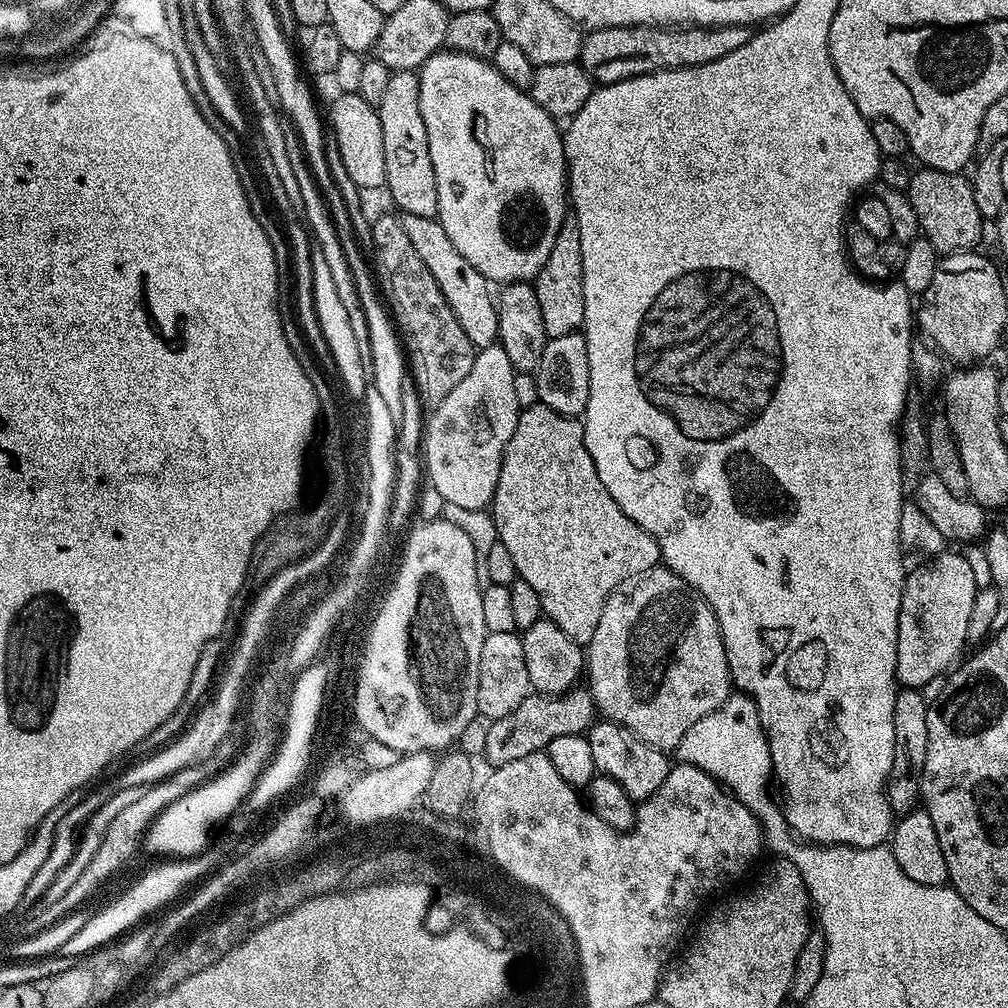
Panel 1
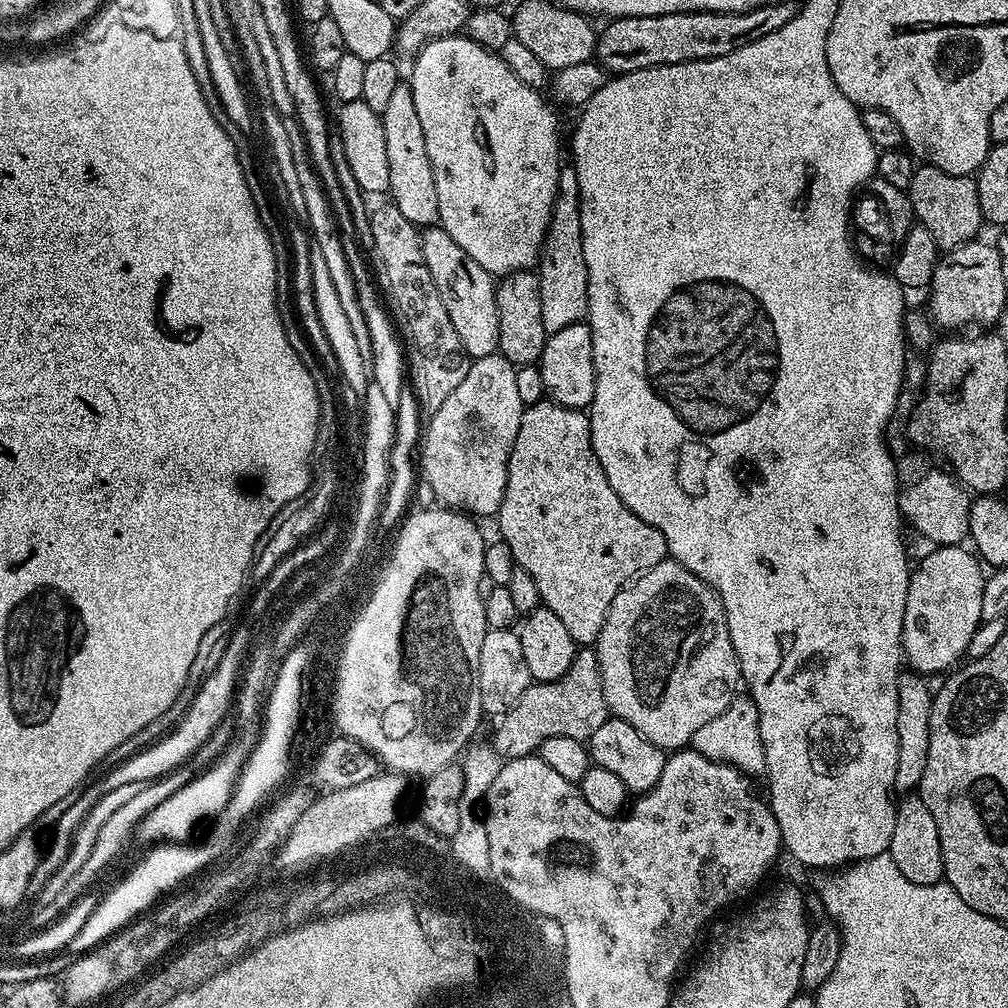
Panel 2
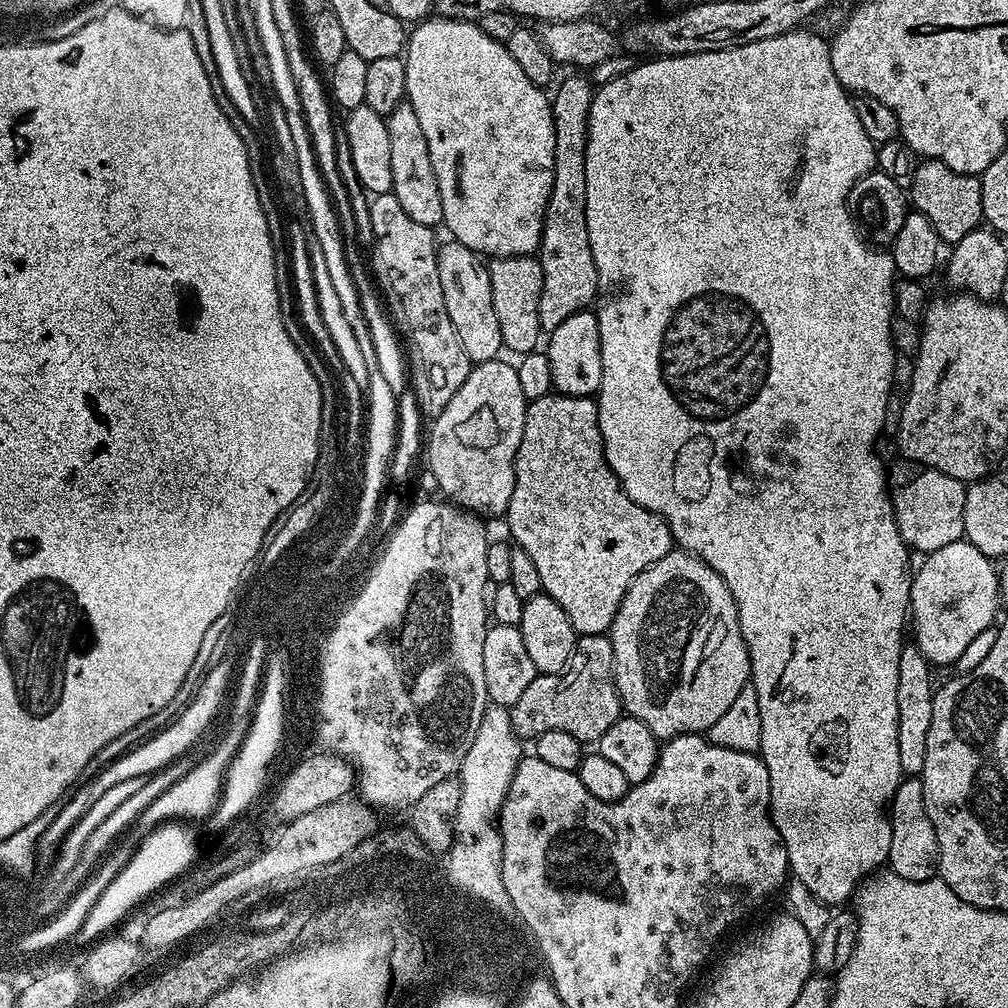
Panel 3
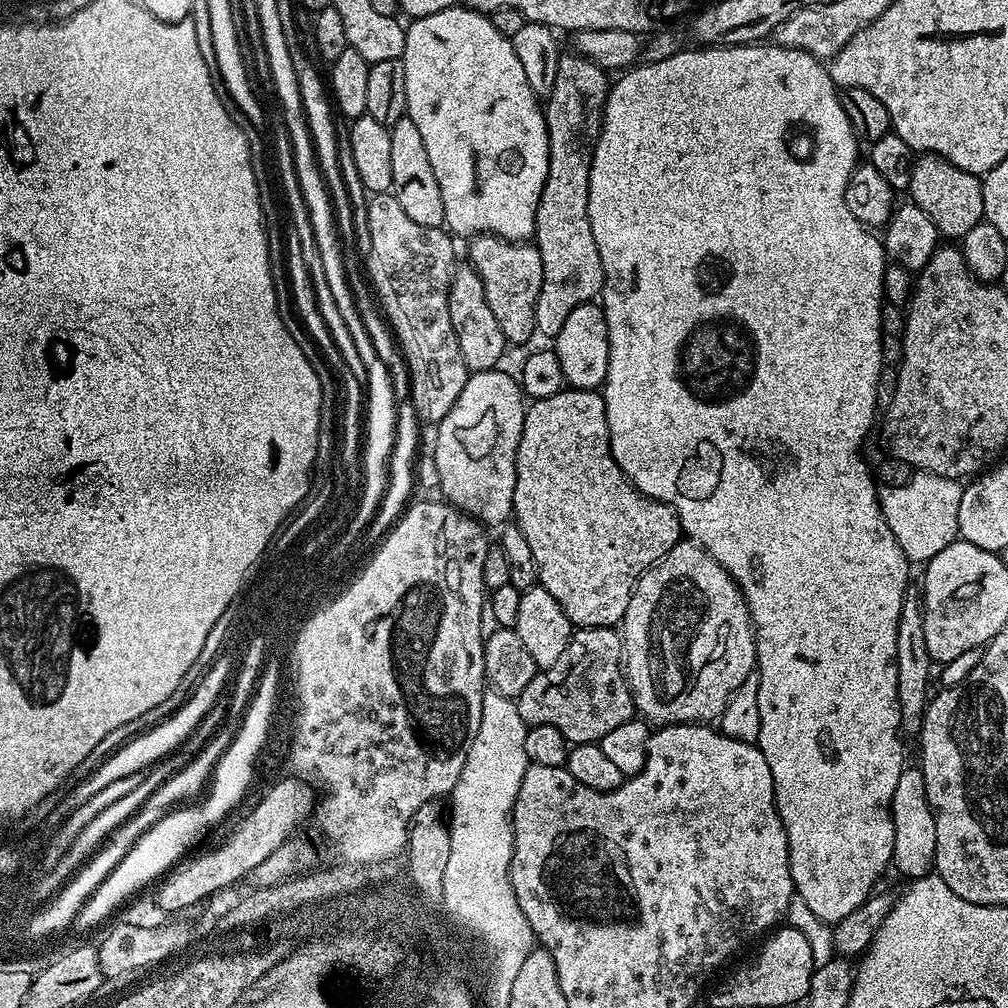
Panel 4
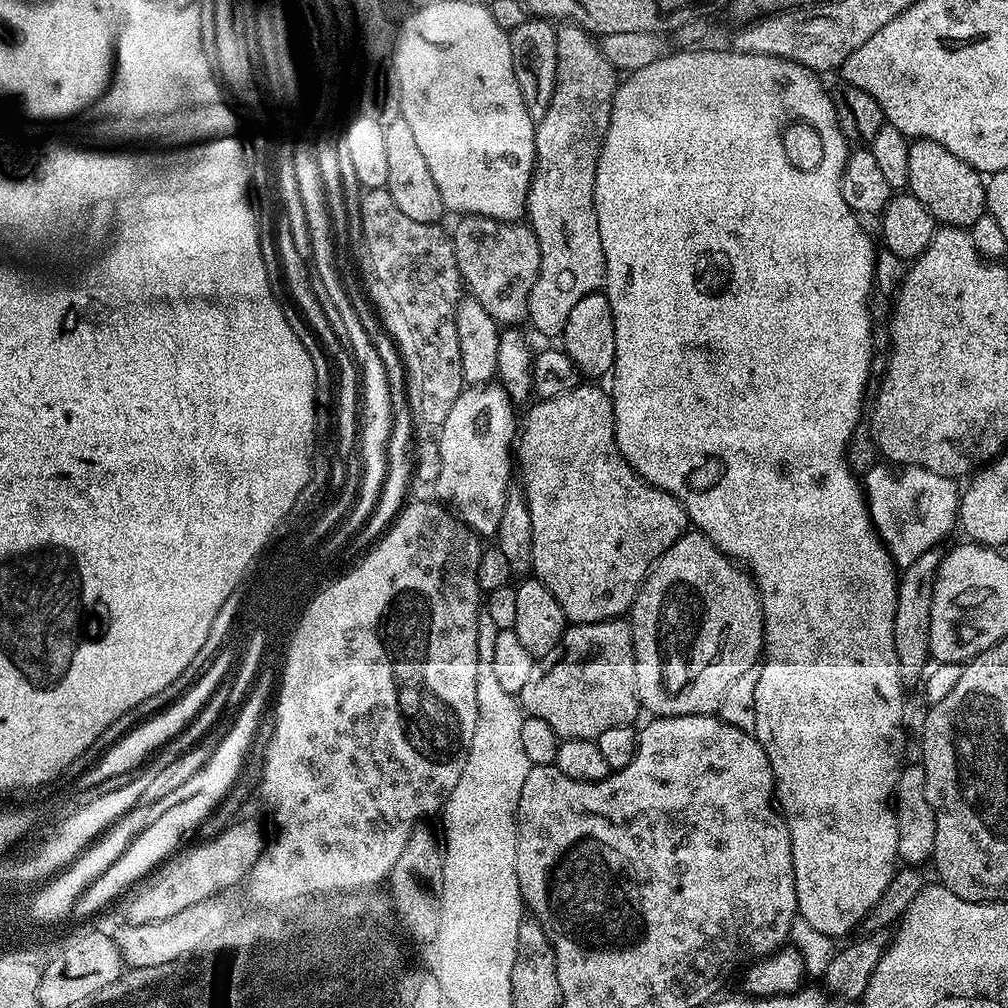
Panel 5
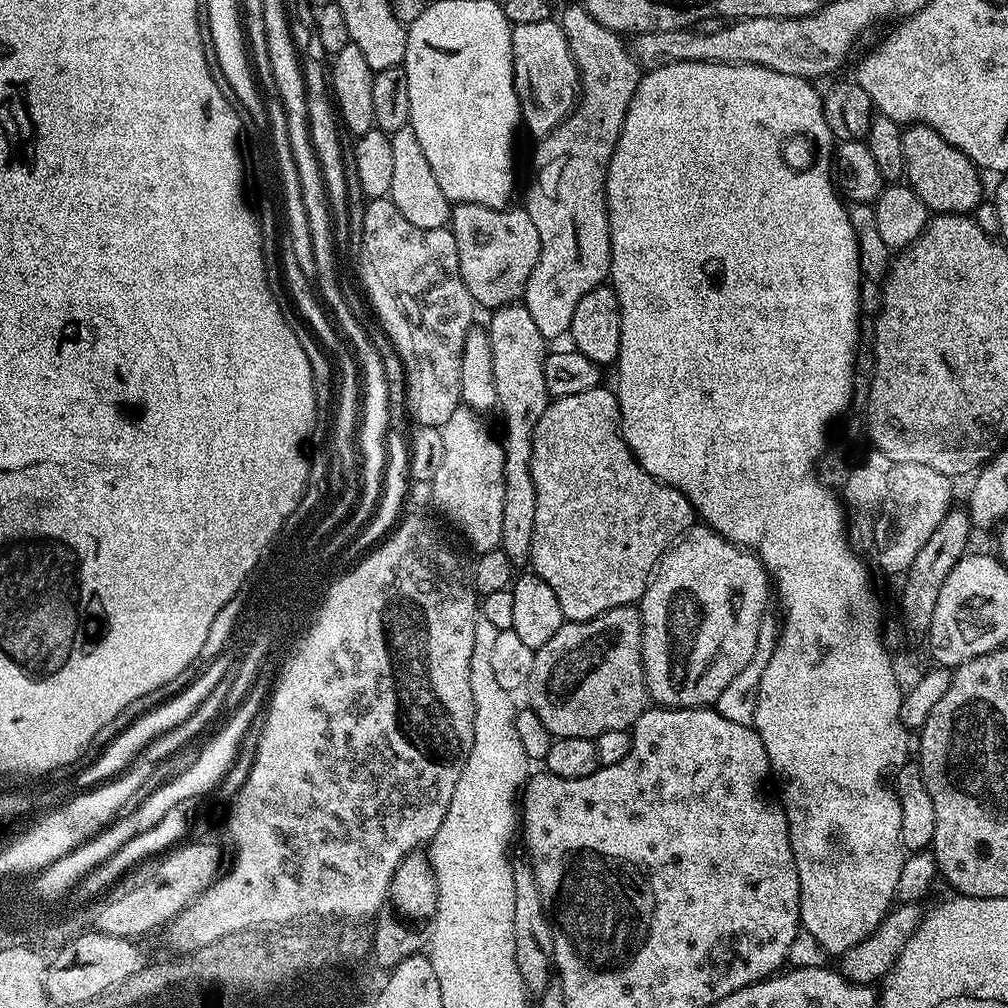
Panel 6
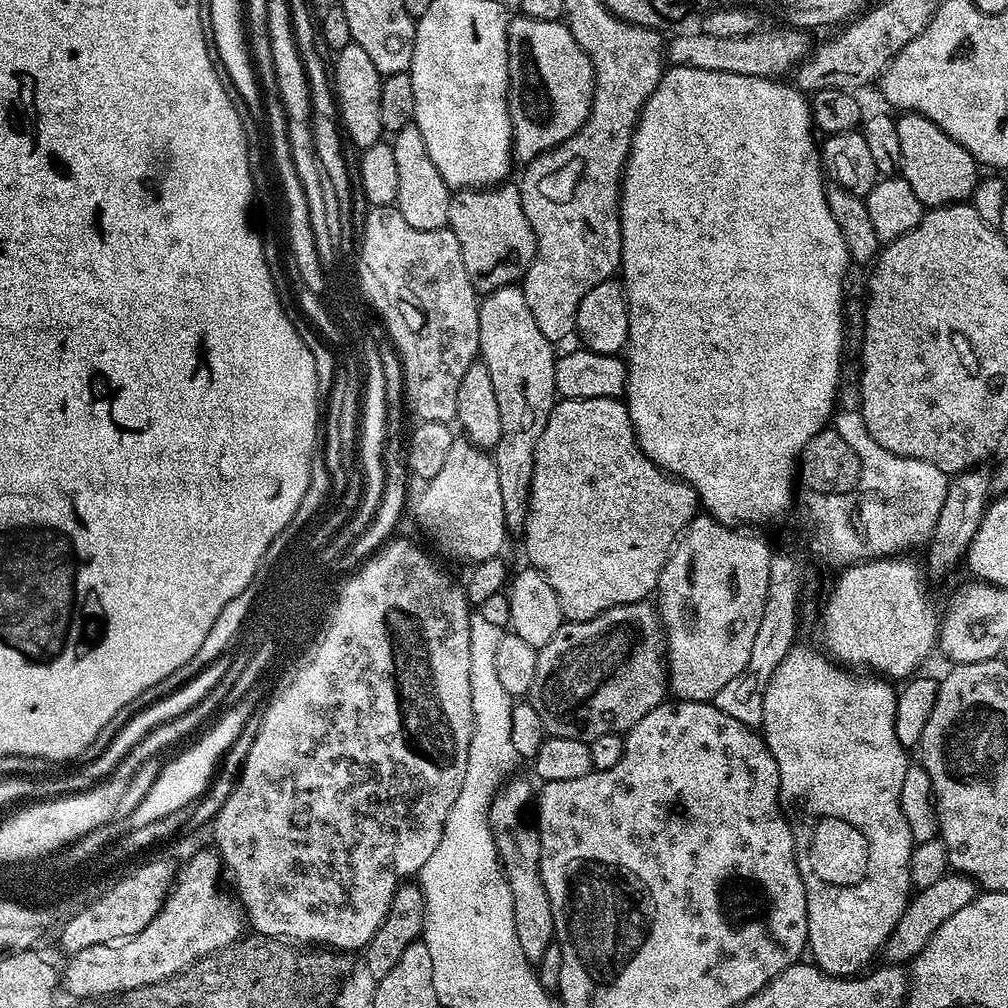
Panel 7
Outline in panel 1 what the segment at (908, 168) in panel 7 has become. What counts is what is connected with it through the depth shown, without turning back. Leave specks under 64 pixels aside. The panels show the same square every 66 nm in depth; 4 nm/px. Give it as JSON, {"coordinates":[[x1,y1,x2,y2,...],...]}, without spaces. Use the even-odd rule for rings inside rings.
{"coordinates":[[921,167,908,177,908,201,914,206,914,214,920,223,923,239,934,246,938,254,967,252,975,249,980,240,982,217,978,205,974,203,972,181,958,172,943,172]]}

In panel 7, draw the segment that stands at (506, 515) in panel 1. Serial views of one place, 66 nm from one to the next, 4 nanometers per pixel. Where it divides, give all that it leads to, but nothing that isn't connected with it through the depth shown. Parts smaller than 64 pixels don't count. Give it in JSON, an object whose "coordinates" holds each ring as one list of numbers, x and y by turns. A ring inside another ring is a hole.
{"coordinates":[[578,398,577,400,561,399,552,408,550,418,546,422,546,430,542,430,542,438,538,438,536,457,534,458,534,478,532,479,532,497,528,507,528,521,522,533,524,552,528,555,527,563,537,568,550,582,554,594,558,594,560,608,564,612,565,621,589,620,614,606,623,604,639,604,649,599,648,595,657,591,664,564,672,555,683,531,688,523,698,515,698,497,696,491,685,482,659,468,636,443,634,426,630,422,628,405,620,398]]}

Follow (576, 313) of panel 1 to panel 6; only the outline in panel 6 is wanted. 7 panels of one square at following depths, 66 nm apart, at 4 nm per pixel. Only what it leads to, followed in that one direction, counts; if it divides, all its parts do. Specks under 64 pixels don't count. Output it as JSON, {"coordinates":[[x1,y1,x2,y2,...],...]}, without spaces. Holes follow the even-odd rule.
{"coordinates":[[576,2,561,16,559,13,558,23,566,34,570,54,576,63,576,72,580,76,578,99,567,118,537,143,540,145,532,156,532,181,528,184,528,197,522,200,534,227,538,229,540,239,540,257,524,287,522,303,526,310,530,310,534,326,538,326,548,342,559,336,567,337,571,333,578,302,582,302,582,298,586,298,590,290,601,287,612,271,608,199,604,196,604,183,608,163,616,149,620,128,630,106,630,98,642,75,640,65,636,63,626,44,620,41,623,39,595,20,583,3]]}

